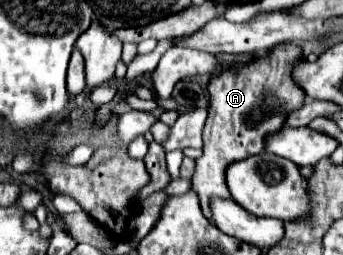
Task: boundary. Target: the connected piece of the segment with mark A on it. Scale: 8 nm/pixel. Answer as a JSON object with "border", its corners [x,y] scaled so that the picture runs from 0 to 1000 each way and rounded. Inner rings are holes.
{"border":[[[822,169],[723,247],[682,247],[688,278],[641,278],[612,302],[601,333],[612,420],[595,498],[595,600],[571,624],[571,671],[560,694],[560,741],[583,773],[589,827],[606,859],[618,773],[671,780],[653,694],[659,655],[682,631],[764,600],[776,529],[810,514],[834,482],[834,459],[886,412],[886,349],[851,310],[851,263],[863,263],[875,231],[875,184]]]}

